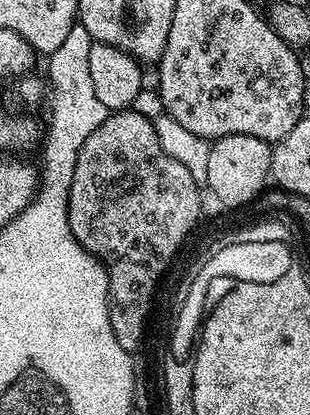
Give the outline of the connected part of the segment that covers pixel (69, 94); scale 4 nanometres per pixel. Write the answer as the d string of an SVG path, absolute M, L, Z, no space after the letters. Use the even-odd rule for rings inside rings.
M77 23L66 35L66 40L58 47L58 51L47 54L48 77L52 97L52 118L46 121L46 136L43 138L42 147L58 147L58 143L76 145L76 153L82 151L82 143L94 135L98 127L109 115L110 110L106 103L94 95L94 83L90 80L90 47L93 44L90 31Z

